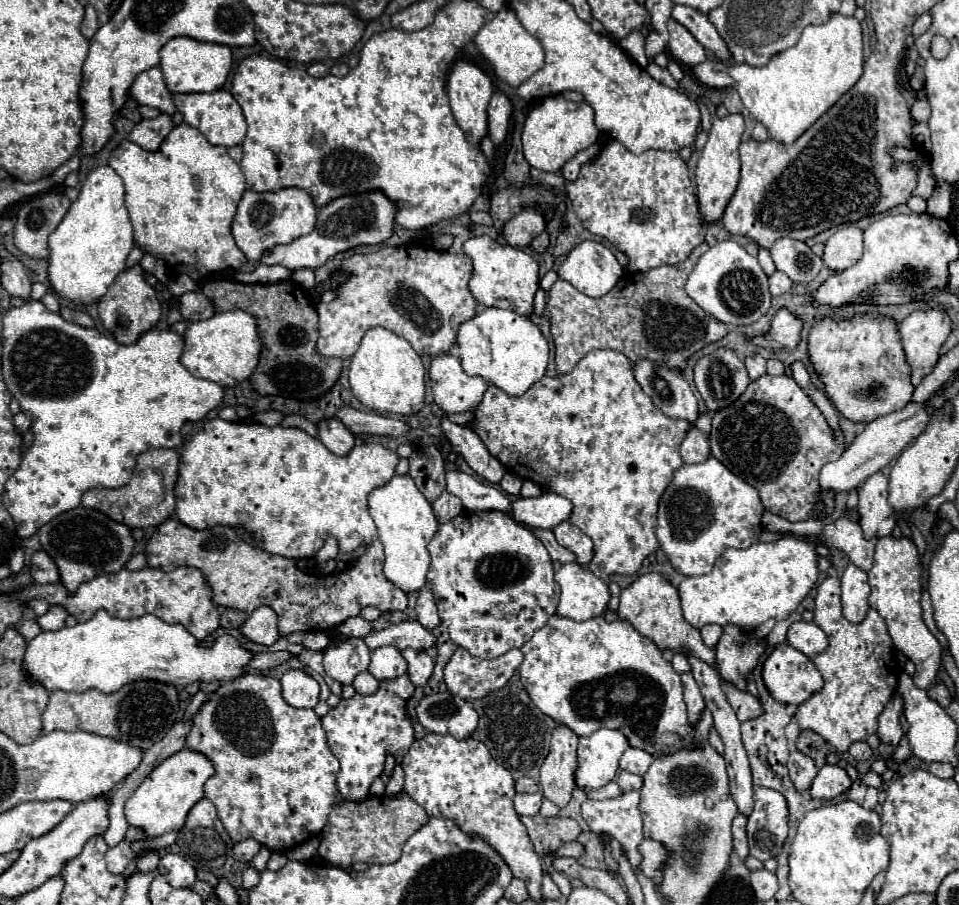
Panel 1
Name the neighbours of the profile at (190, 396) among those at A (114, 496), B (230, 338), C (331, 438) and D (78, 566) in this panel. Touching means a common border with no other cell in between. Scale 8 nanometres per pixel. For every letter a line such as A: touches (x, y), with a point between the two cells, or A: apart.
A: touches (131, 474)
B: touches (193, 374)
C: apart
D: touches (57, 516)

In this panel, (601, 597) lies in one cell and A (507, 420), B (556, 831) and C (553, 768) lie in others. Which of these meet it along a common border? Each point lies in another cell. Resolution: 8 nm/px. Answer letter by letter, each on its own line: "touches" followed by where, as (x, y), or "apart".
A: touches (603, 581)
B: apart
C: apart

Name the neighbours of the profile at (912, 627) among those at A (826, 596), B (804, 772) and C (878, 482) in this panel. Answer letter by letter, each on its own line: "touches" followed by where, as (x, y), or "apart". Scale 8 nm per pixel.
A: touches (885, 625)
B: apart
C: touches (886, 536)

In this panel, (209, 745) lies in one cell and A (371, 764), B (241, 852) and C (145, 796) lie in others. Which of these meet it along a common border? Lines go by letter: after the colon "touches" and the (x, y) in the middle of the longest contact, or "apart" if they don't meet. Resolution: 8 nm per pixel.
A: touches (334, 756)
B: touches (250, 838)
C: touches (210, 762)

